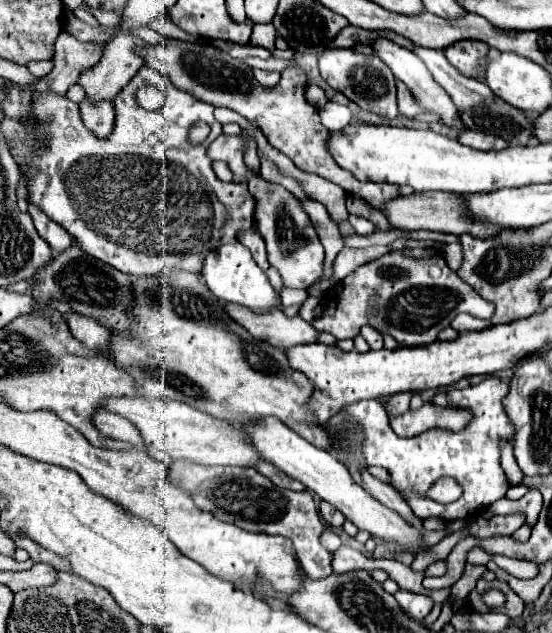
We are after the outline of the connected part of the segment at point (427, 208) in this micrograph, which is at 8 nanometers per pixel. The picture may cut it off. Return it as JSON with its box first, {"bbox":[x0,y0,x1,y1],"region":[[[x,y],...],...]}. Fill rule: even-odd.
{"bbox":[380,192,502,236],"region":[[[416,192],[410,196],[398,196],[396,200],[388,200],[380,212],[388,218],[392,228],[398,230],[434,230],[434,232],[452,232],[452,234],[472,234],[472,236],[496,236],[502,228],[492,228],[484,224],[472,224],[472,220],[464,218],[460,208],[460,194],[450,192]]]}

